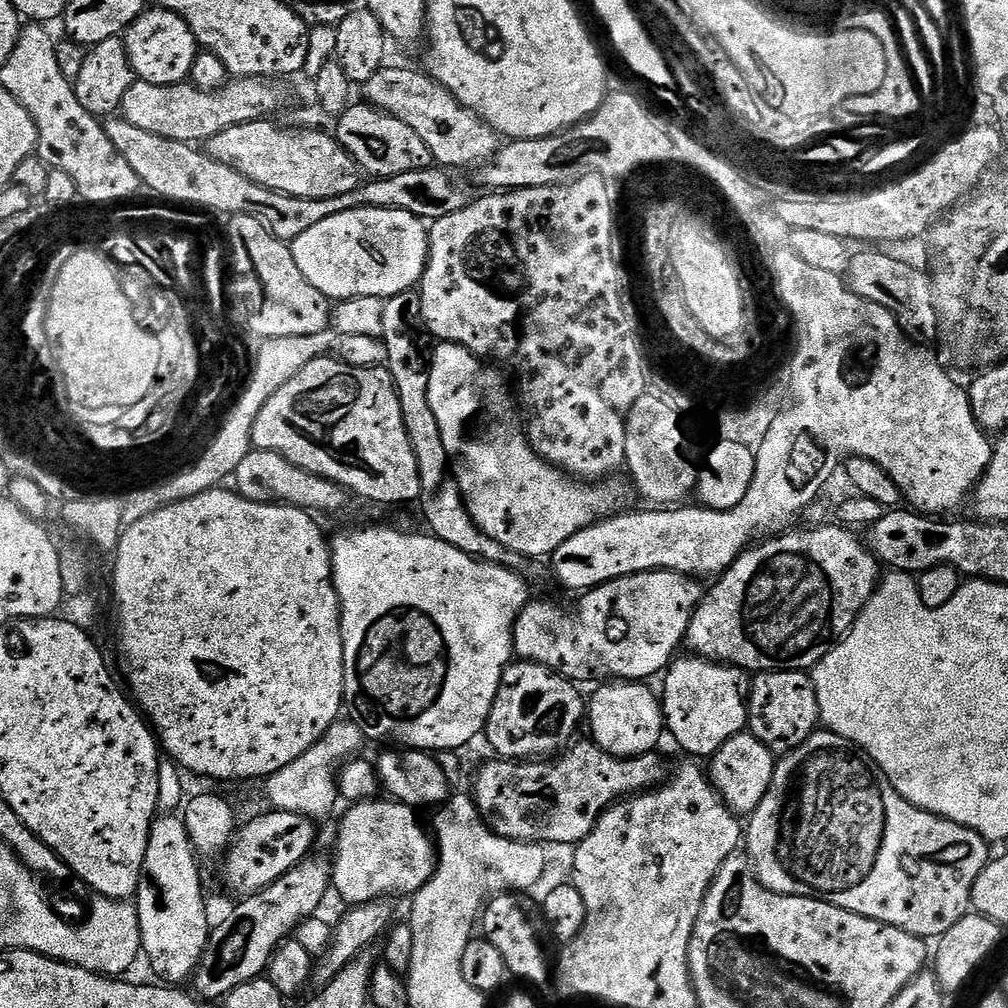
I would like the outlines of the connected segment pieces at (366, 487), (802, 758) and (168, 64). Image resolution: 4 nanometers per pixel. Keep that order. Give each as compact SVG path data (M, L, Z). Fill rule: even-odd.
M331 355L319 356L310 366L298 370L286 386L282 386L262 406L252 431L253 449L282 454L294 466L302 466L310 474L318 474L340 484L353 497L373 500L376 504L408 504L419 501L418 462L402 422L402 406L398 402L392 375L387 367L355 368L346 366Z
M827 730L812 733L802 746L779 757L774 778L770 782L770 790L766 790L766 798L750 813L746 824L746 855L756 869L756 879L762 886L783 896L809 896L815 900L825 900L842 910L850 910L854 914L862 914L866 918L874 918L878 922L886 922L890 926L898 926L898 930L906 930L906 934L914 934L925 938L939 938L954 926L963 916L969 915L972 908L972 887L989 862L989 841L984 840L974 830L962 826L958 822L950 822L941 816L930 814L918 806L914 806L886 778L886 774L861 748L851 744L846 738Z
M149 7L128 27L122 39L132 71L139 79L154 82L158 86L182 84L188 80L198 45L190 26L186 26L178 14L167 12L165 8Z

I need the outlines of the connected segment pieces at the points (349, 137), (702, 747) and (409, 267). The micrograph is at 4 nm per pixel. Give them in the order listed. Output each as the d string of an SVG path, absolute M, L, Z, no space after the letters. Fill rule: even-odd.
M367 102L353 103L335 124L336 139L352 155L354 162L358 162L361 173L369 177L406 174L410 170L433 167L434 161L426 142L422 142L406 122L398 122L398 118L379 112Z
M684 654L668 665L663 680L664 723L670 736L672 732L673 738L692 755L689 757L710 758L730 738L747 729L750 680L744 669Z
M355 208L318 222L292 240L289 248L303 277L329 300L339 302L352 300L354 297L378 297L385 300L411 291L419 285L428 261L428 234L427 225L416 215L406 211Z

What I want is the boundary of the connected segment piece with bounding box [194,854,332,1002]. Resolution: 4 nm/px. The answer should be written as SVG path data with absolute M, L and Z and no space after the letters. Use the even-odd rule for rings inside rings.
M309 855L308 859L303 860L298 866L294 866L278 882L266 886L258 894L243 897L237 903L240 905L217 928L215 925L211 929L208 945L194 973L194 985L196 984L194 992L199 999L205 1002L211 1002L211 1000L220 1002L236 987L250 983L252 980L261 979L268 971L268 964L272 960L277 946L289 939L303 920L308 920L321 911L319 908L323 906L328 892L330 896L332 888L332 860L328 858L323 860L322 857L316 855Z

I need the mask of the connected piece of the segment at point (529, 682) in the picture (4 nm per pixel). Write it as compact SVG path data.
M517 659L508 665L500 683L498 694L494 698L494 706L490 710L490 718L486 729L488 744L497 757L506 760L531 761L533 758L548 758L569 747L577 735L576 727L586 720L586 700L580 697L575 683L558 675L541 664L531 664L529 660Z

